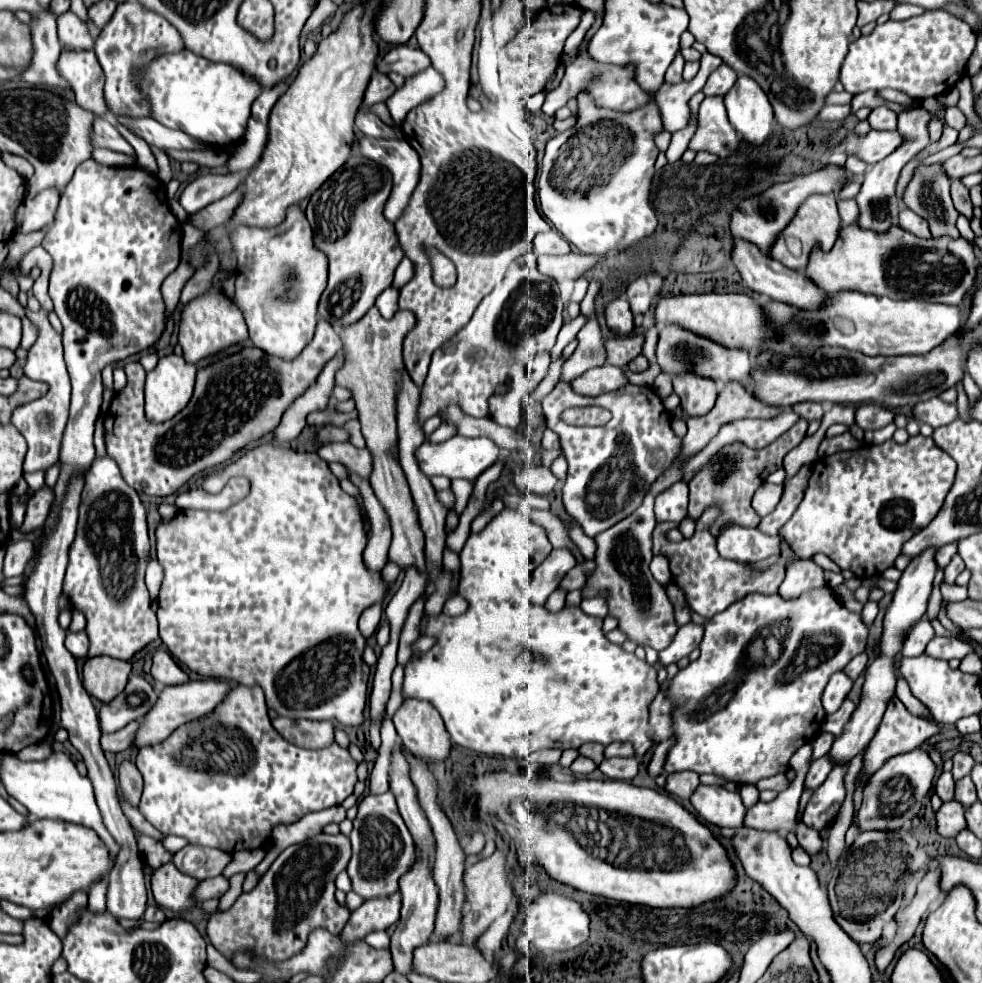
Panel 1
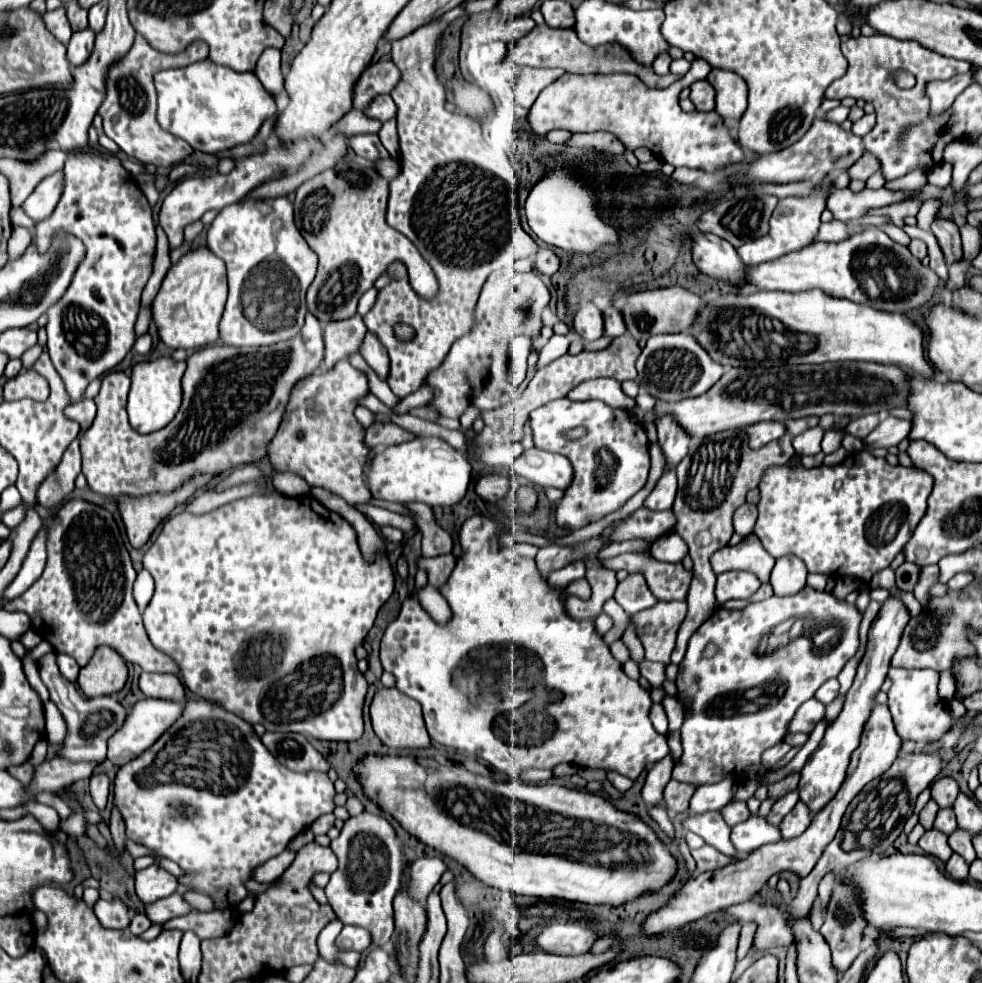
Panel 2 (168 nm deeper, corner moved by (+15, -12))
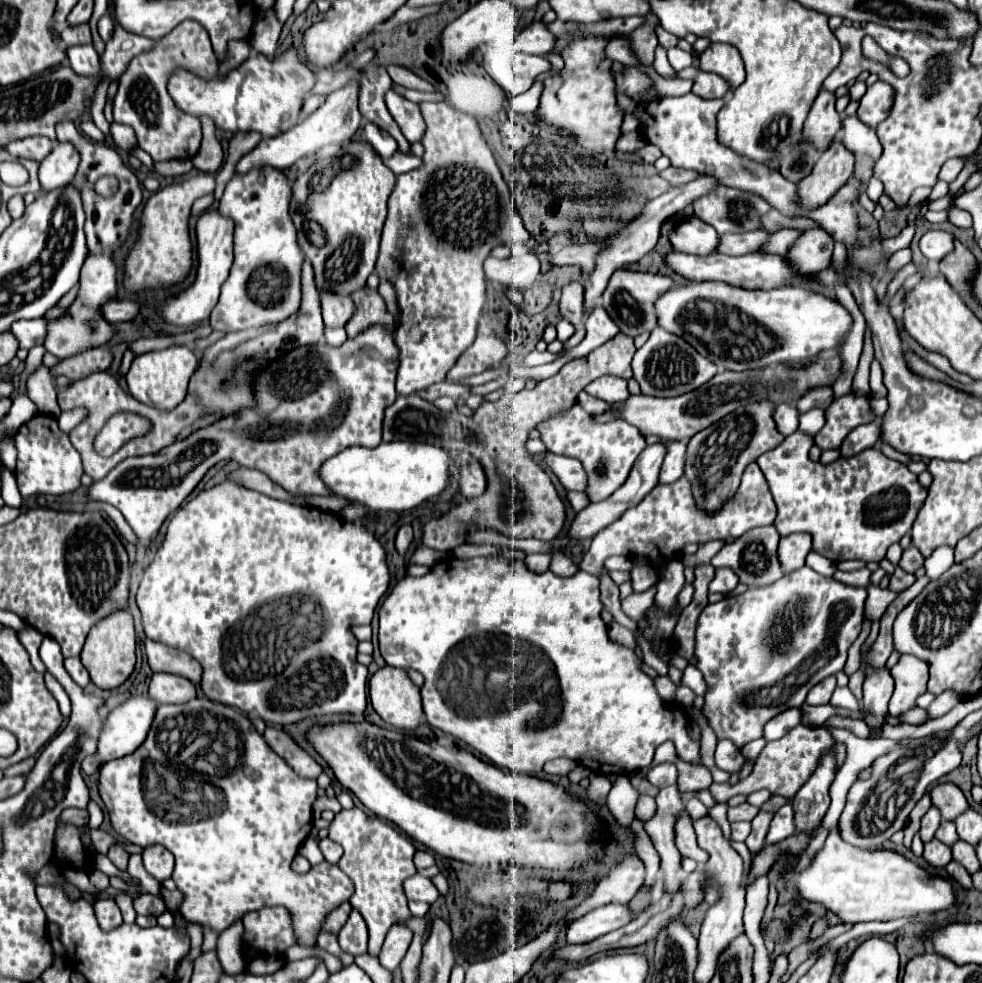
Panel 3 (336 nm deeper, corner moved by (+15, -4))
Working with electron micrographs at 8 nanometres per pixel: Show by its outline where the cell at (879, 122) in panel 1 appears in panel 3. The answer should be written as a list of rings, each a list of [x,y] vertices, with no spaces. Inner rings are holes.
[[[877,81],[869,85],[861,99],[857,117],[875,129],[881,121],[885,121],[885,117],[889,117],[889,109],[893,109],[893,97],[895,93],[889,83]]]

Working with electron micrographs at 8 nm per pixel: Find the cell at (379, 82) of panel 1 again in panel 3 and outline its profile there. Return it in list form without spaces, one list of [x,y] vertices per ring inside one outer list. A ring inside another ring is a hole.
[[[387,91],[385,103],[387,103],[389,113],[391,113],[393,119],[397,121],[397,125],[401,127],[403,135],[405,135],[411,143],[421,141],[421,133],[425,133],[425,119],[421,117],[419,105],[407,101],[405,97],[397,95],[395,91]]]

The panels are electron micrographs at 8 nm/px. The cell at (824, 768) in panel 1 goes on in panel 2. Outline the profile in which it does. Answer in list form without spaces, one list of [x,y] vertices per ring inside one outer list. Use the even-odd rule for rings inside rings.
[[[793,789],[793,793],[787,793],[785,797],[781,797],[781,799],[773,805],[773,809],[771,809],[771,813],[767,815],[767,819],[773,821],[773,823],[781,823],[783,817],[795,807],[797,801],[799,801],[799,789]]]

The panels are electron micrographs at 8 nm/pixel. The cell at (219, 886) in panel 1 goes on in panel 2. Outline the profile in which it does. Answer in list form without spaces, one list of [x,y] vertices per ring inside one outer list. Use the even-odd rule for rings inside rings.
[[[173,893],[165,899],[159,899],[151,905],[145,907],[147,911],[147,917],[153,921],[153,923],[165,923],[173,917],[179,917],[179,915],[187,915],[193,911],[193,907],[183,899],[183,895],[179,893]]]

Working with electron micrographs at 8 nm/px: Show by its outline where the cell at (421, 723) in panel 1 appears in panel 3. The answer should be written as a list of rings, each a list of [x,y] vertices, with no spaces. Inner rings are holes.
[[[389,665],[381,667],[369,681],[369,697],[373,709],[393,729],[411,731],[419,725],[423,713],[421,695],[407,671]]]

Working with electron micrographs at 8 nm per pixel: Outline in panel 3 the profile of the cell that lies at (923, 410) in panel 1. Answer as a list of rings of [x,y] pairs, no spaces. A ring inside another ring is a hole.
[[[879,421],[865,423],[865,425],[855,427],[855,429],[845,437],[845,441],[843,441],[841,447],[839,447],[839,453],[841,453],[843,457],[851,457],[851,455],[861,453],[861,451],[867,449],[867,447],[873,447],[877,441],[879,441]]]

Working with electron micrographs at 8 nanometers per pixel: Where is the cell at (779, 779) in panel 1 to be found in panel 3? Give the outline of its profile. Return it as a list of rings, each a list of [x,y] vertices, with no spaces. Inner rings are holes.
[[[837,687],[835,689],[835,693],[831,697],[831,705],[839,705],[839,707],[847,707],[847,709],[857,709],[859,707],[855,695],[847,687]]]

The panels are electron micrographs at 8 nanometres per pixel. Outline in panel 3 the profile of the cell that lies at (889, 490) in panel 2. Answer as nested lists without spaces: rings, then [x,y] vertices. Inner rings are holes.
[[[797,431],[757,459],[777,503],[777,519],[773,525],[783,537],[799,531],[811,533],[813,549],[835,563],[845,559],[879,563],[889,545],[897,543],[911,529],[927,497],[927,489],[919,485],[915,473],[899,461],[885,457],[877,447],[869,447],[847,459],[841,457],[831,465],[821,465],[809,459],[813,444],[813,437]],[[881,495],[885,495],[883,505],[887,505],[887,509],[895,503],[895,517],[885,519],[883,515],[889,511],[879,511],[879,503],[873,503],[873,499],[877,501]]]

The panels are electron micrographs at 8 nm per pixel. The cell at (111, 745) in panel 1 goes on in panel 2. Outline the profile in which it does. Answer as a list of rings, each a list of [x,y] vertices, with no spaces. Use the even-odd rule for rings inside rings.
[[[55,757],[55,759],[45,761],[45,763],[41,763],[37,767],[35,779],[29,785],[29,791],[31,793],[37,793],[37,791],[59,791],[63,785],[71,785],[71,783],[75,783],[79,779],[91,777],[91,773],[95,769],[97,769],[95,761],[75,763],[75,761],[69,761],[69,759]]]

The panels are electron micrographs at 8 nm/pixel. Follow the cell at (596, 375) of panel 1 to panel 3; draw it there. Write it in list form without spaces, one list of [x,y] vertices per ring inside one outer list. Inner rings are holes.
[[[605,375],[595,379],[593,383],[589,383],[585,387],[585,391],[593,397],[599,397],[607,403],[617,403],[617,401],[625,401],[629,397],[627,391],[627,381],[621,377],[613,377],[613,375]]]

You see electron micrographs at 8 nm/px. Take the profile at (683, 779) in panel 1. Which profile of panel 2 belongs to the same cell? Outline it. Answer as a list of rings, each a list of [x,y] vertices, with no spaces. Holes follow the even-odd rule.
[[[671,779],[663,789],[663,801],[665,801],[667,811],[671,811],[671,813],[687,811],[693,791],[695,791],[693,785],[685,785],[685,783],[679,783],[679,781]]]

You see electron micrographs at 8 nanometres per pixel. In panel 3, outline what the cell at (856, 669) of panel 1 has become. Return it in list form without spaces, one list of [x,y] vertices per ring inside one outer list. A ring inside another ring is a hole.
[[[827,677],[825,681],[821,681],[819,685],[815,685],[809,691],[807,703],[809,705],[825,705],[825,703],[829,703],[829,699],[833,695],[833,689],[835,689],[835,677]]]

